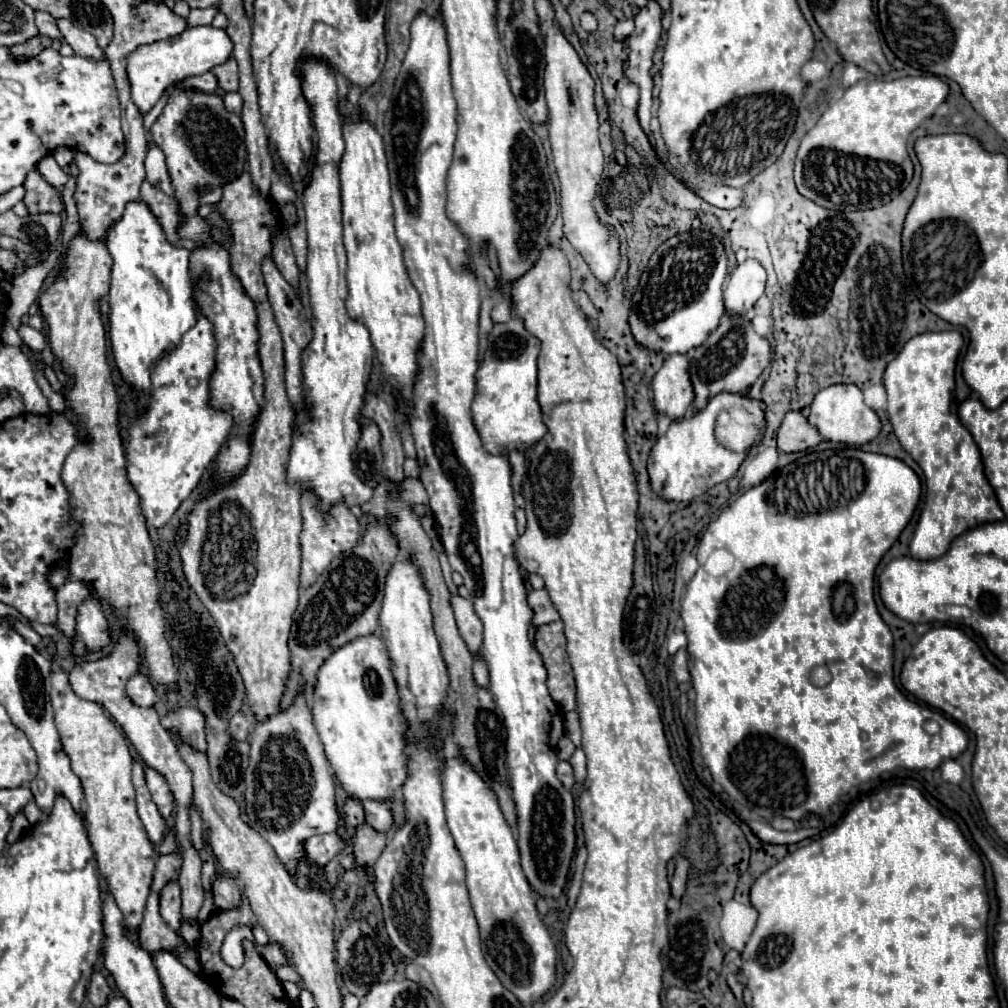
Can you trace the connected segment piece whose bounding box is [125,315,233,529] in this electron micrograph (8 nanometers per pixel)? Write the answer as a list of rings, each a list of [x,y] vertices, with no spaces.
[[[201,315],[179,347],[153,367],[149,407],[127,429],[127,477],[139,495],[141,515],[149,529],[161,529],[175,517],[175,511],[199,485],[229,435],[233,423],[229,413],[213,411],[207,405],[209,377],[215,371],[215,347],[211,321]]]

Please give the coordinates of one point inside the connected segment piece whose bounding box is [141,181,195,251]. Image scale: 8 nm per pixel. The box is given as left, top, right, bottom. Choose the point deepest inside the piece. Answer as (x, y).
(162, 206)

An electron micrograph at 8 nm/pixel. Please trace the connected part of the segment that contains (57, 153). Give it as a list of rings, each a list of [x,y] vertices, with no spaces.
[[[59,147],[59,149],[55,149],[55,151],[53,151],[53,157],[57,159],[57,163],[59,163],[61,167],[65,167],[67,163],[71,163],[71,161],[73,161],[75,151],[73,151],[71,147]]]

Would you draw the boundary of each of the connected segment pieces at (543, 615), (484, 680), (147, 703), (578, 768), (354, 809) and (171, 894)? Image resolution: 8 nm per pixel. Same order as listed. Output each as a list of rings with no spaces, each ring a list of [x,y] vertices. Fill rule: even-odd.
[[[545,589],[531,591],[529,593],[529,605],[535,611],[533,625],[545,625],[545,623],[553,623],[559,619],[559,613],[553,609],[553,603],[551,603]]]
[[[475,657],[475,661],[473,661],[473,679],[475,679],[477,687],[487,687],[489,685],[489,671],[487,671],[487,665],[485,665],[483,657]]]
[[[145,675],[129,677],[125,685],[125,693],[129,695],[131,703],[137,707],[153,707],[159,701],[153,683]]]
[[[581,747],[575,749],[575,753],[573,753],[573,757],[569,759],[569,763],[571,763],[573,769],[575,769],[575,781],[577,781],[577,783],[583,783],[587,771],[585,771],[585,753],[583,753]]]
[[[347,799],[347,803],[345,803],[345,815],[347,815],[347,823],[351,825],[351,827],[357,827],[359,823],[363,825],[363,823],[367,823],[365,821],[365,809],[363,809],[363,805],[359,805],[355,799]]]
[[[171,881],[161,891],[161,917],[167,921],[167,925],[175,931],[179,931],[181,925],[181,889],[177,881]]]

